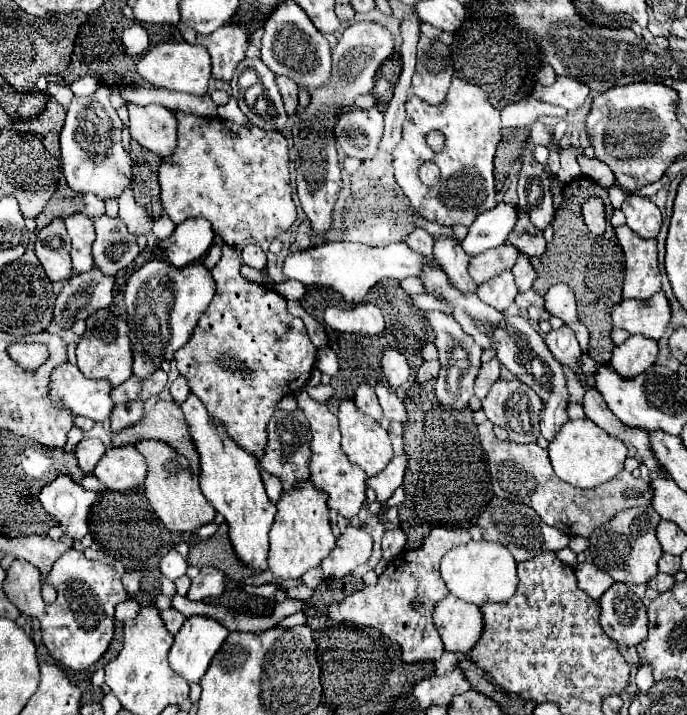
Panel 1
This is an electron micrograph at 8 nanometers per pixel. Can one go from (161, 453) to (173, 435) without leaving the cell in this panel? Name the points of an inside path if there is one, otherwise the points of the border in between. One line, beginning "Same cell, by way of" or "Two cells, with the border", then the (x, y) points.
Two cells, with the border (134, 445), (139, 440), (144, 439), (165, 442), (177, 454), (184, 456), (188, 460), (192, 473), (198, 475)

